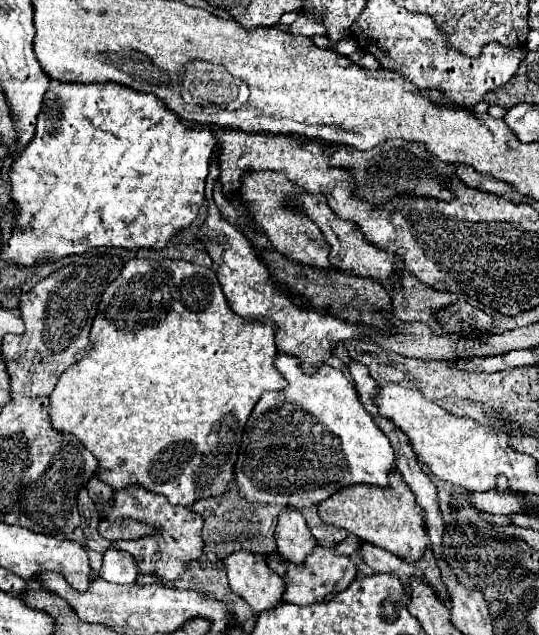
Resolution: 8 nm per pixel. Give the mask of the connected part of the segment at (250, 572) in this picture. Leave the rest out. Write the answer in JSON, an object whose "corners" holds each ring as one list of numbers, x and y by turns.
{"corners":[[237,550,225,558,231,590,241,596,257,614,273,608,285,590,283,580,269,570,265,554]]}

